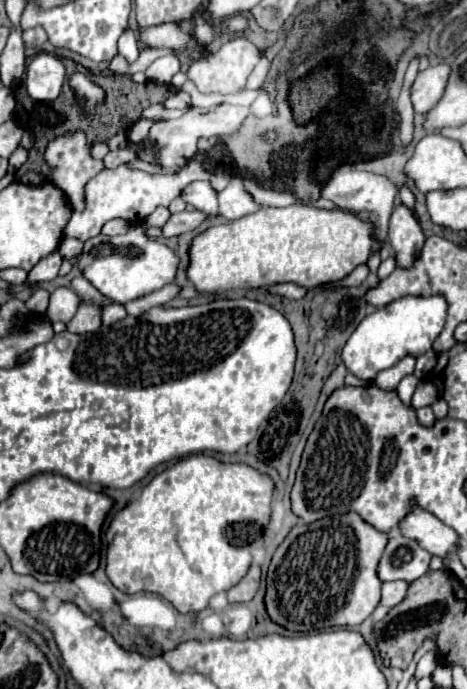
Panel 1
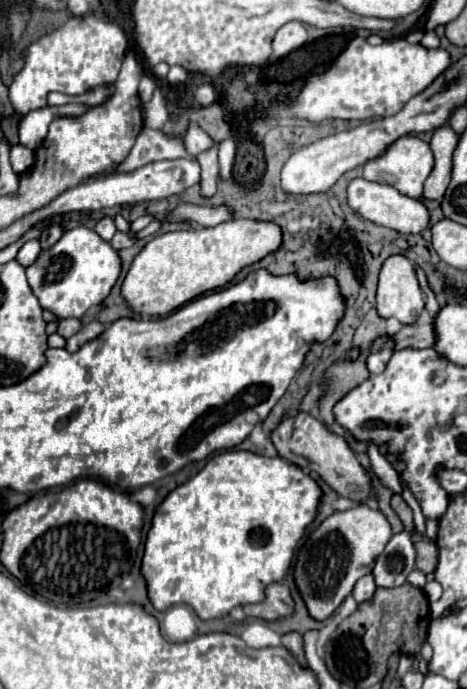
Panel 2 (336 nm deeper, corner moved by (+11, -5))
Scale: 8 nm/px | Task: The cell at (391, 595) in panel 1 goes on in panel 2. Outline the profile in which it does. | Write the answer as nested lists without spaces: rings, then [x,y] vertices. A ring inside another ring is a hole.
[[[367,573],[365,577],[361,577],[361,579],[355,583],[353,597],[355,597],[355,601],[357,601],[357,603],[369,601],[369,599],[373,597],[375,589],[377,589],[377,585],[375,585],[375,581],[373,581],[373,575],[371,575],[371,573]]]

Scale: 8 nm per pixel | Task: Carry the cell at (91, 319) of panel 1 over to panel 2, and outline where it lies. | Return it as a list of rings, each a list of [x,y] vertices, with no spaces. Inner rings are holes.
[[[89,321],[89,323],[83,323],[81,325],[81,329],[73,335],[73,337],[69,337],[67,339],[67,351],[77,351],[81,345],[85,345],[87,341],[91,341],[91,339],[95,339],[95,337],[99,337],[101,333],[105,331],[105,325],[101,325],[99,321]]]

